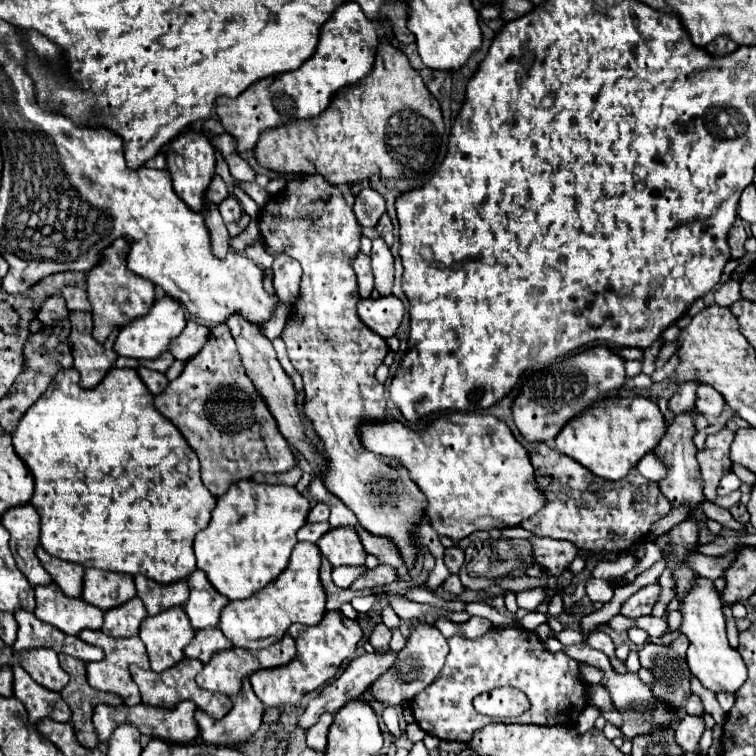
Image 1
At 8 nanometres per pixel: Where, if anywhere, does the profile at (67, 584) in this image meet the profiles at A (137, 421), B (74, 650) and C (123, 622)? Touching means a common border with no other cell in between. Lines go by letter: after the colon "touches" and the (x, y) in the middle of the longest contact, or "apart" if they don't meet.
A: touches (59, 558)
B: apart
C: apart

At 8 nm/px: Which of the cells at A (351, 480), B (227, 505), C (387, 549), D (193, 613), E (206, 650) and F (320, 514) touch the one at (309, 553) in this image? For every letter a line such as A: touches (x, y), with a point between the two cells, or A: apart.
A: apart
B: touches (270, 581)
C: apart
D: touches (221, 612)
E: touches (225, 636)
F: apart

